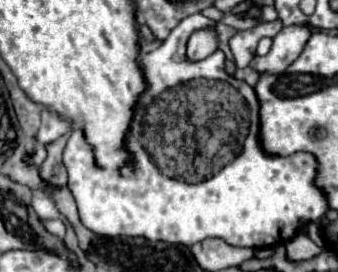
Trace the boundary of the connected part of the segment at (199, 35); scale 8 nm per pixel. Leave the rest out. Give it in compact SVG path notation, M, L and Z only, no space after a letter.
M214 26L196 30L188 40L188 58L190 60L202 60L210 56L218 48L218 32Z

